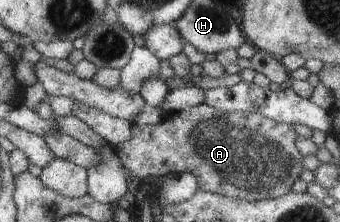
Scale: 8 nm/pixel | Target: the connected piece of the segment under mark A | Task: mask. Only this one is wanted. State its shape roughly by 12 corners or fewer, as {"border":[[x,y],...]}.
{"border":[[201,103],[132,124],[130,178],[257,202],[303,169],[293,126]]}

